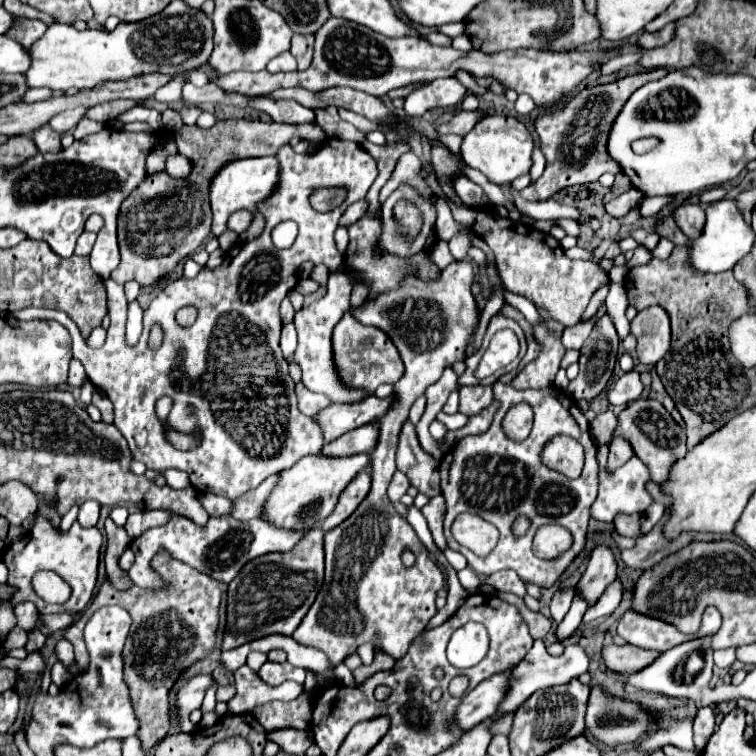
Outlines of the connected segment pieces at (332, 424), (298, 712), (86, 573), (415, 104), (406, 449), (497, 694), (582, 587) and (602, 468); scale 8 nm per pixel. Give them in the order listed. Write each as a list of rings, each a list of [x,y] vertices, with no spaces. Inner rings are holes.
[[[392,394],[388,398],[368,396],[356,404],[330,404],[316,414],[316,420],[324,428],[324,440],[332,442],[354,428],[382,418],[388,412],[388,406],[392,406]]]
[[[302,692],[298,698],[290,702],[268,702],[256,706],[252,714],[264,726],[266,732],[282,730],[282,728],[296,728],[306,730],[312,724],[312,694]]]
[[[36,512],[36,522],[32,530],[16,544],[6,547],[4,550],[4,564],[10,570],[8,584],[16,586],[16,592],[12,596],[12,604],[22,600],[32,600],[42,614],[48,612],[72,612],[78,614],[84,610],[84,606],[90,602],[96,578],[98,578],[98,562],[100,562],[100,548],[102,548],[102,534],[98,528],[83,528],[78,521],[75,521],[68,532],[62,532],[50,524],[48,518],[42,516],[42,512]],[[36,570],[54,570],[58,572],[70,586],[72,596],[66,604],[46,604],[42,598],[38,598],[30,586],[30,580]]]
[[[456,78],[432,80],[428,86],[422,86],[404,98],[404,112],[408,118],[414,118],[432,108],[452,108],[460,104],[464,96],[466,88]]]
[[[410,420],[404,422],[400,430],[396,464],[398,470],[410,478],[410,484],[416,486],[422,494],[426,494],[428,498],[440,494],[440,462],[432,454],[424,452],[424,448],[418,442],[416,428]]]
[[[512,668],[502,670],[498,674],[492,674],[492,678],[486,678],[476,686],[458,706],[456,718],[464,730],[474,728],[478,722],[486,720],[496,712],[496,706],[500,706],[500,698],[504,698],[504,690],[508,690],[508,678],[512,678]]]
[[[596,544],[590,554],[590,562],[580,582],[576,584],[576,592],[580,592],[588,606],[594,606],[606,586],[616,578],[616,558],[608,544]]]
[[[600,446],[598,448],[598,498],[590,508],[590,514],[596,520],[602,522],[612,522],[616,514],[642,514],[648,510],[648,506],[654,502],[650,492],[646,490],[646,484],[650,482],[650,474],[648,468],[644,466],[644,462],[640,462],[640,458],[632,456],[624,466],[616,468],[616,470],[608,470],[606,460],[608,460],[608,446]]]

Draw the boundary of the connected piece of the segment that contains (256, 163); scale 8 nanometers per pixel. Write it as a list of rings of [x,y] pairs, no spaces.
[[[274,156],[264,158],[240,158],[238,162],[228,162],[228,166],[222,166],[210,182],[210,206],[214,214],[212,222],[212,236],[220,238],[220,234],[226,230],[228,216],[236,210],[252,210],[256,212],[256,204],[268,198],[278,184],[278,162]]]

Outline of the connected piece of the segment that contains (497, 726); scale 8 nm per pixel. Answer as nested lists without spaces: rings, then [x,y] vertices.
[[[506,714],[504,718],[500,718],[500,722],[492,722],[492,736],[496,736],[496,734],[508,736],[512,730],[512,718],[514,718],[514,714]]]

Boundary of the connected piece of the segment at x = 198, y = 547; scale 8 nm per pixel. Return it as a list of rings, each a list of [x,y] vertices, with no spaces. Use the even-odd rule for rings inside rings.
[[[174,516],[166,526],[160,528],[150,528],[146,530],[140,538],[132,540],[130,550],[136,554],[136,560],[132,568],[128,570],[130,578],[134,580],[136,586],[144,590],[158,590],[160,588],[160,574],[156,574],[150,566],[152,556],[156,554],[158,548],[166,548],[172,558],[190,564],[192,568],[208,574],[210,578],[218,582],[232,582],[232,578],[240,572],[240,568],[264,554],[270,552],[288,552],[292,546],[296,546],[304,538],[306,530],[280,530],[280,526],[272,526],[264,518],[254,518],[250,522],[238,522],[232,516],[220,516],[220,518],[210,518],[206,528],[198,528],[194,522],[190,522],[184,516]],[[218,550],[218,554],[216,554]],[[218,562],[218,564],[216,564]]]

